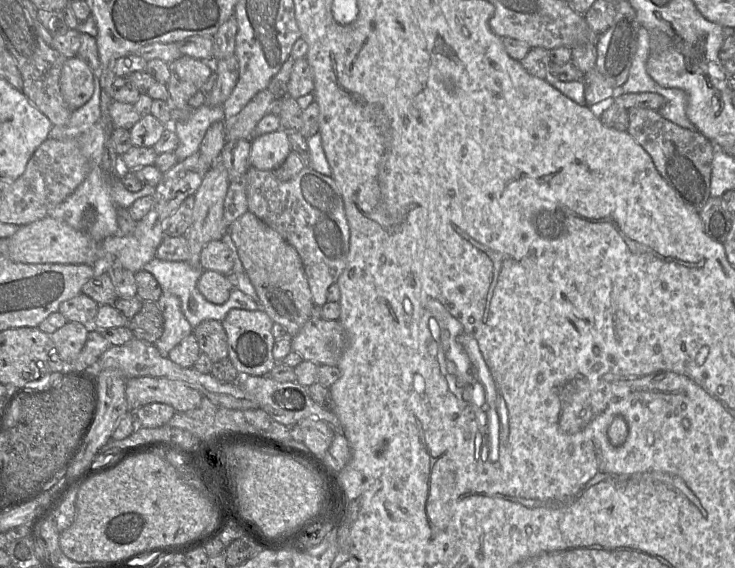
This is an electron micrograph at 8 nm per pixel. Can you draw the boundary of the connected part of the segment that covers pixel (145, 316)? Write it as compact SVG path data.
M143 302L140 311L128 322L134 338L155 343L162 335L164 320L155 302Z

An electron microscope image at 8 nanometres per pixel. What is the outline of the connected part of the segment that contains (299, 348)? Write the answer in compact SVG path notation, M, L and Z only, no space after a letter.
M310 318L292 338L292 350L317 366L337 366L347 346L339 320Z

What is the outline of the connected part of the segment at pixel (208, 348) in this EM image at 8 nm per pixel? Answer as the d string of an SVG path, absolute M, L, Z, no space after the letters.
M206 320L193 329L202 353L213 363L228 358L228 340L222 322Z

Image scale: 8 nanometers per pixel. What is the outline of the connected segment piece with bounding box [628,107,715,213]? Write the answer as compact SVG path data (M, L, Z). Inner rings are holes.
M634 107L628 109L628 114L628 133L650 155L656 169L676 196L699 213L710 198L715 145L699 131L681 127L656 110Z

